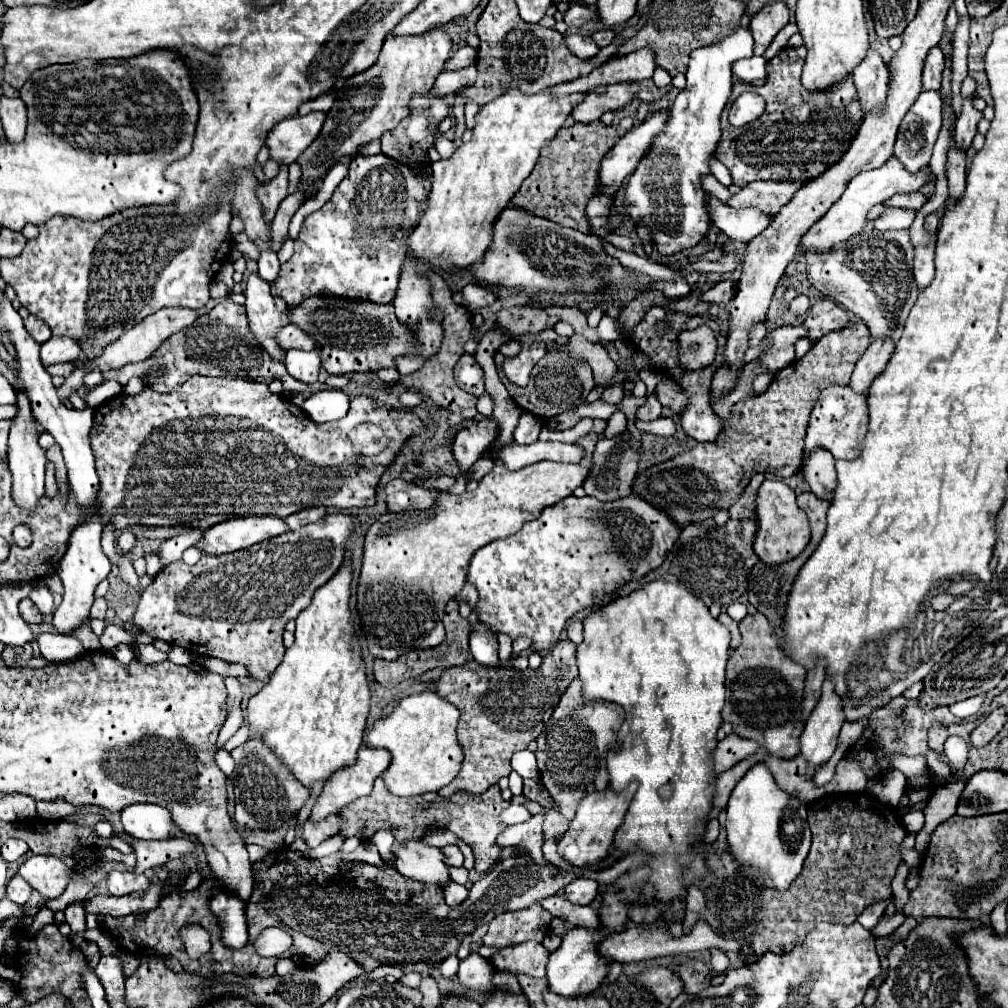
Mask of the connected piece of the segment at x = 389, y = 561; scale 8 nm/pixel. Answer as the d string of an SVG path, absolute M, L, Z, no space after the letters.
M592 432L576 440L576 444L584 448L584 458L580 464L536 462L528 468L510 472L500 462L496 462L494 468L482 478L478 488L472 492L466 492L462 496L438 492L438 504L432 510L412 510L398 514L388 512L380 516L380 520L376 520L366 532L364 564L358 582L358 612L362 618L360 638L368 652L384 660L396 660L408 650L438 646L444 640L444 608L448 600L452 600L462 590L472 554L484 544L490 544L492 540L516 534L526 522L536 520L546 506L560 502L562 498L570 496L578 486L582 486L592 470L592 454L596 442L598 436Z

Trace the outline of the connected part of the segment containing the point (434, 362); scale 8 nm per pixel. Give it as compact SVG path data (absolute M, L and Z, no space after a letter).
M430 272L430 278L432 278L432 284L434 284L434 290L432 290L432 298L434 298L434 306L442 308L444 310L444 342L442 342L442 348L436 356L432 356L418 372L410 374L410 376L402 376L400 378L400 384L408 390L414 390L414 392L420 392L422 396L434 400L434 402L446 410L452 410L454 414L462 414L466 418L472 418L476 414L476 396L464 392L454 380L453 370L456 366L460 356L464 354L464 344L474 338L472 334L472 320L470 320L470 312L462 306L462 304L456 304L452 300L452 292L450 288L446 286L444 278L436 272Z

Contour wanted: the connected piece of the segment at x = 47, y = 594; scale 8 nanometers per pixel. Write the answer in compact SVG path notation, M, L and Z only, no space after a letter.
M38 584L36 588L32 588L32 594L30 594L30 600L36 604L36 608L40 612L48 612L52 610L52 592L48 590L46 584Z

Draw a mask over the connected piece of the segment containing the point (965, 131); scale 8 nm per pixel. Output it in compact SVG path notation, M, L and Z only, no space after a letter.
M964 100L962 116L956 120L956 132L954 132L954 144L958 150L968 150L972 146L972 138L976 136L976 126L982 120L982 112L978 112L972 106L972 100Z

